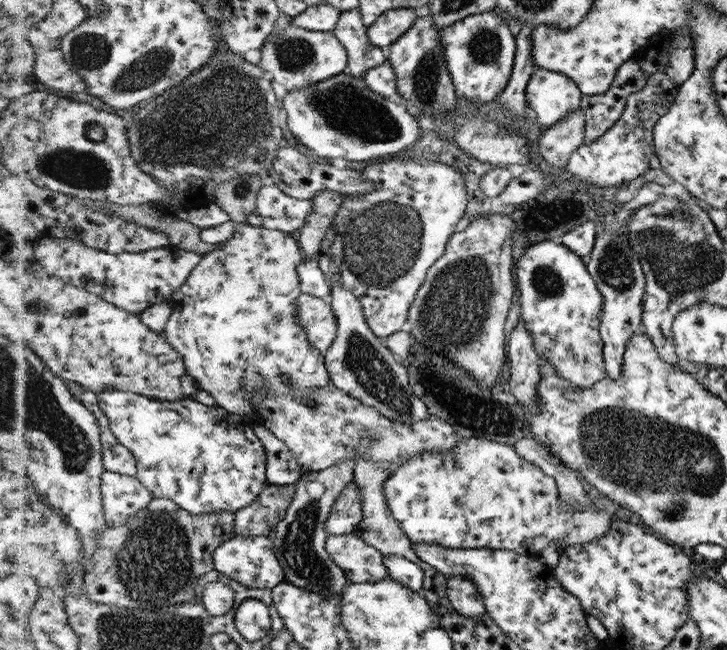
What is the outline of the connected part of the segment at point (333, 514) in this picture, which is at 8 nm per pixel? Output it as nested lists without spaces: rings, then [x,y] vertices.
[[[351,481],[338,495],[328,518],[324,521],[324,530],[330,534],[350,534],[363,520],[362,494],[358,482]]]

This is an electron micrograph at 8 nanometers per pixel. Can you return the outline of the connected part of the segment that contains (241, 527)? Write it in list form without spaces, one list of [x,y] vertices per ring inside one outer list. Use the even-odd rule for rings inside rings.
[[[296,483],[266,486],[264,492],[246,508],[237,510],[237,536],[271,536],[273,526],[283,520],[293,501]]]

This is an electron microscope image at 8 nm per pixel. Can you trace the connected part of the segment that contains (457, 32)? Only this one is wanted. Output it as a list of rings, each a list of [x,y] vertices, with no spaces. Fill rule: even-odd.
[[[493,10],[466,16],[450,26],[444,27],[441,33],[444,58],[450,78],[456,86],[460,98],[478,102],[491,102],[497,99],[509,84],[514,60],[514,36],[504,22],[504,18]]]

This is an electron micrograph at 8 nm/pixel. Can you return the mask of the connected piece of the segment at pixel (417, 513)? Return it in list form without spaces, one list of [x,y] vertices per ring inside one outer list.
[[[482,438],[462,440],[446,454],[427,450],[396,468],[384,481],[383,493],[392,516],[407,534],[409,541],[442,545],[444,548],[487,548],[513,550],[518,554],[536,557],[547,546],[556,542],[568,548],[572,545],[595,543],[610,533],[610,516],[594,504],[575,510],[560,497],[560,490],[552,475],[524,460],[515,447]]]

